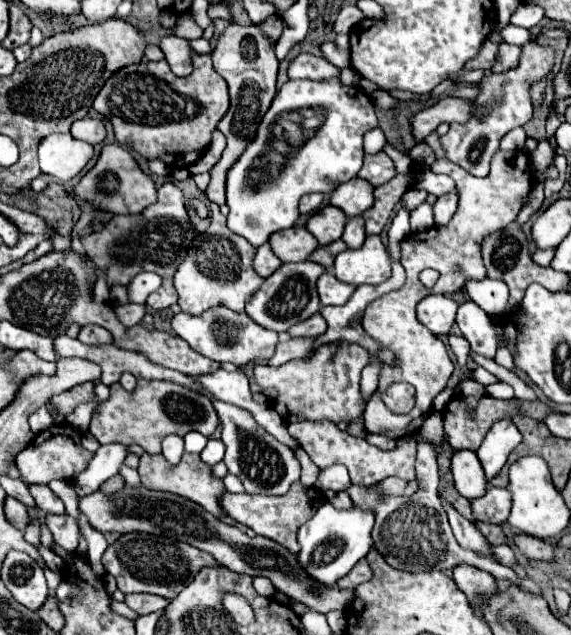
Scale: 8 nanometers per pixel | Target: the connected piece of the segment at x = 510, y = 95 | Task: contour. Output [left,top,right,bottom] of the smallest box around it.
[440,41,554,175]

